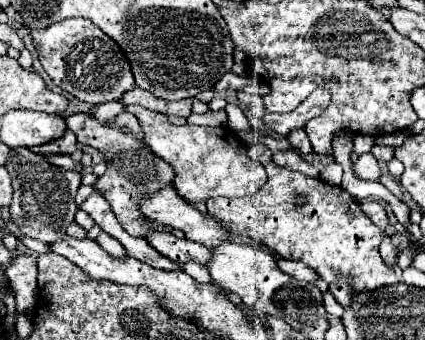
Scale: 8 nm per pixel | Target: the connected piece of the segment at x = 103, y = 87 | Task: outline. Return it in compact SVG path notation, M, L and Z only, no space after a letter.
M65 19L45 31L31 31L39 61L47 75L63 91L85 103L109 103L121 99L125 91L135 87L131 65L121 47L87 19Z

